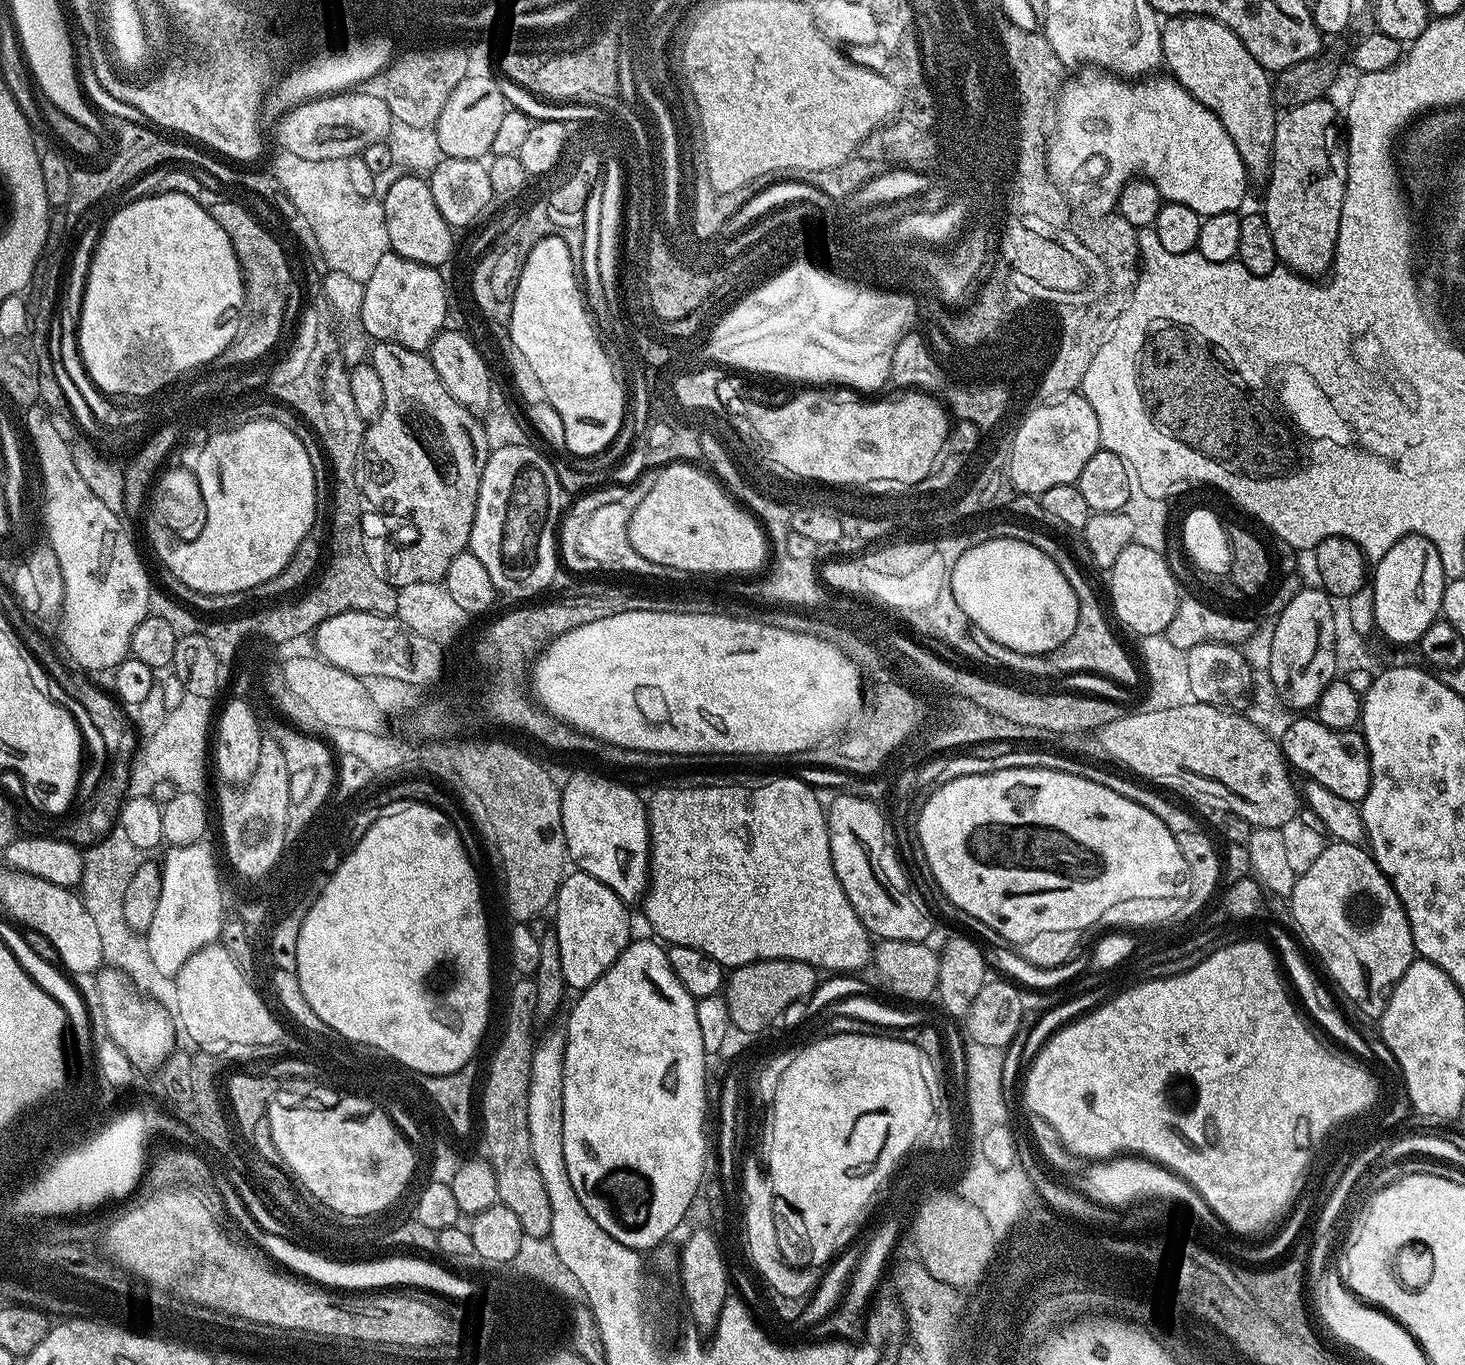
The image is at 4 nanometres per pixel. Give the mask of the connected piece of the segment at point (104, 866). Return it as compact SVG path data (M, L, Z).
M113 827L107 836L103 837L93 848L85 847L84 853L84 879L82 881L82 899L86 910L90 910L90 918L94 918L94 923L98 925L98 935L102 937L102 954L104 959L112 956L108 964L116 960L113 968L119 964L124 964L121 972L125 976L129 972L136 972L144 984L160 984L164 988L164 976L154 966L154 962L148 953L147 943L138 938L130 926L126 926L126 914L122 912L122 902L126 898L126 886L130 886L130 878L138 870L142 863L142 852L137 849L128 838L122 827Z

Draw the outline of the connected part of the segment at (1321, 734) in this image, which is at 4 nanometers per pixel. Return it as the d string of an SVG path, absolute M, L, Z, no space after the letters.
M1296 718L1286 734L1279 737L1278 743L1284 759L1295 771L1297 768L1301 772L1301 777L1322 782L1322 786L1326 786L1326 790L1334 790L1338 798L1353 802L1364 799L1370 786L1370 758L1368 744L1359 731L1330 730L1330 726L1322 726L1314 718Z

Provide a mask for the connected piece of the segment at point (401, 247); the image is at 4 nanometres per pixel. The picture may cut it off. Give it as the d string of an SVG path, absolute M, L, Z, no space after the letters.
M400 174L394 186L386 191L382 203L389 249L402 258L410 258L410 262L422 262L431 268L444 266L452 256L454 230L442 218L438 206L434 206L434 194L427 179L420 174Z

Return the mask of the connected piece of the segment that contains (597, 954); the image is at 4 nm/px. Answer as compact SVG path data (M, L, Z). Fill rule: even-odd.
M572 870L560 882L556 891L554 912L556 908L555 927L558 929L558 945L562 962L562 976L567 987L583 990L598 982L610 966L626 950L633 939L632 920L628 917L629 905L610 886L598 882L590 874Z

